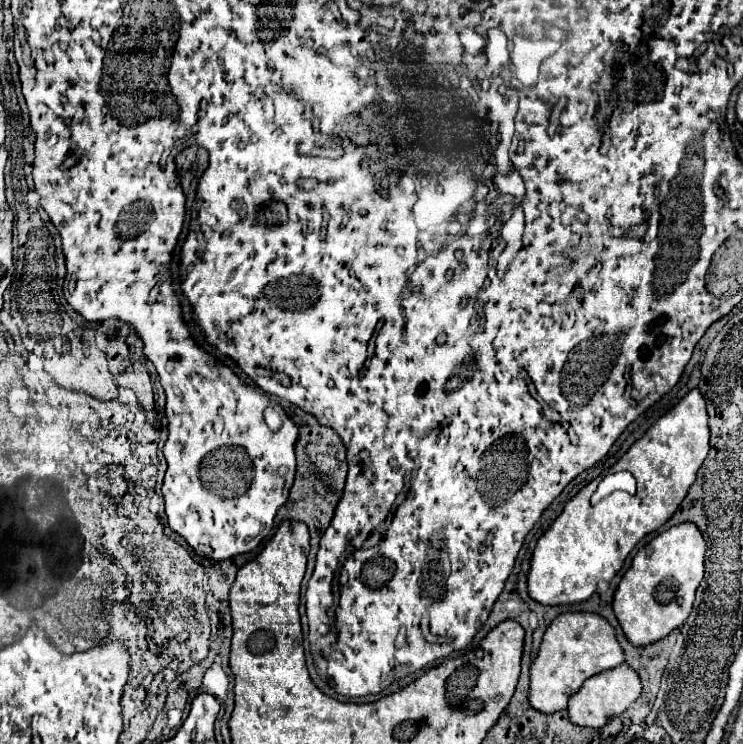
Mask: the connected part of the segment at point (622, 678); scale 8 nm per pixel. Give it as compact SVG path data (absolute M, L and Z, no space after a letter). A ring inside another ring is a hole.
M620 664L608 672L602 672L598 676L592 676L586 680L586 684L582 684L580 692L576 692L570 702L568 702L568 714L570 720L578 726L588 726L588 728L602 728L606 726L612 718L620 716L622 712L626 712L640 696L642 692L642 684L640 684L640 676L636 670L632 670L628 664Z

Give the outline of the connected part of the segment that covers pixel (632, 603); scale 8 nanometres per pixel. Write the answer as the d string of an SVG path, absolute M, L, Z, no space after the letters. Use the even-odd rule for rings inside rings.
M678 524L658 534L648 546L640 548L630 570L622 576L614 594L614 612L626 638L634 646L646 646L662 640L674 628L682 626L692 612L694 594L704 578L706 540L696 524Z

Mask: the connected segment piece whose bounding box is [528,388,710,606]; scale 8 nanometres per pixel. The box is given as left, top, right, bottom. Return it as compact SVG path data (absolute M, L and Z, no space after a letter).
M690 390L668 410L634 446L614 464L614 472L628 470L638 482L636 494L616 491L592 506L592 482L586 484L538 540L528 572L530 596L546 606L588 600L598 582L612 580L624 566L630 550L650 532L664 526L688 494L710 450L706 400L700 390Z

